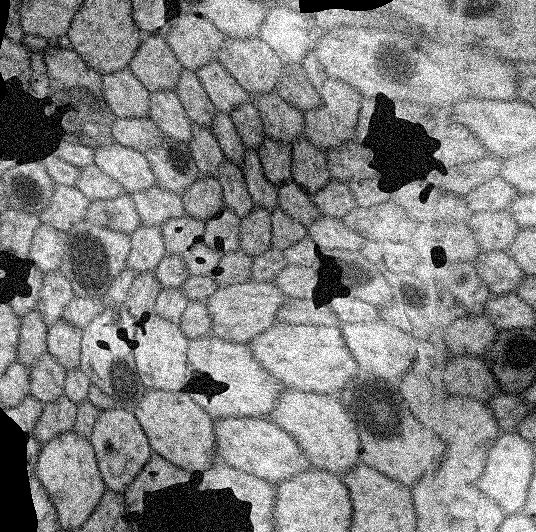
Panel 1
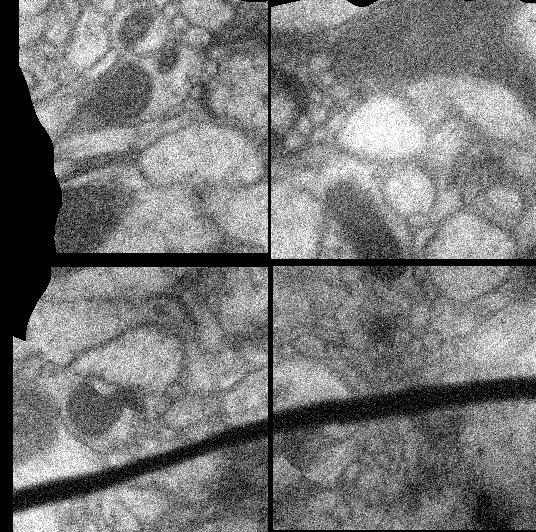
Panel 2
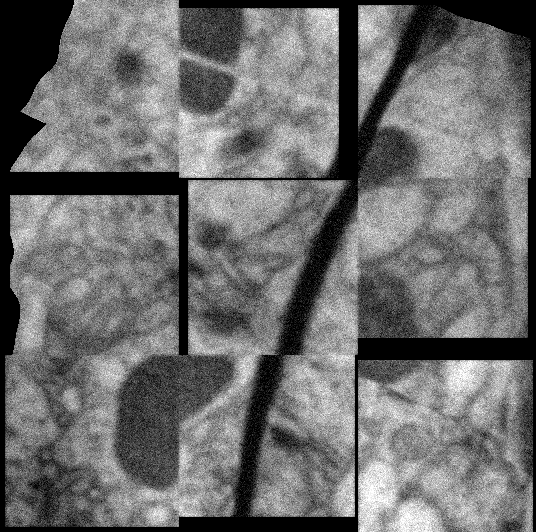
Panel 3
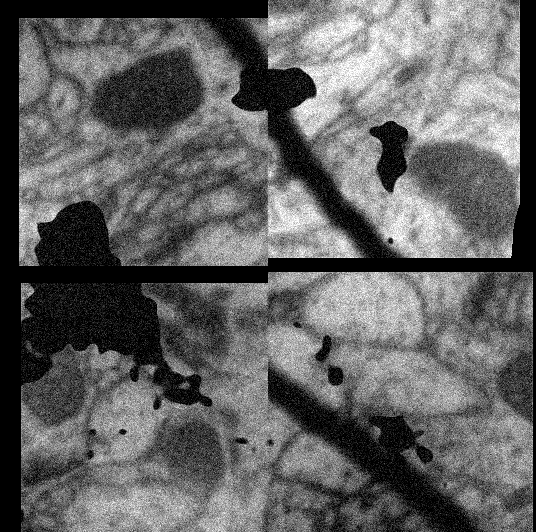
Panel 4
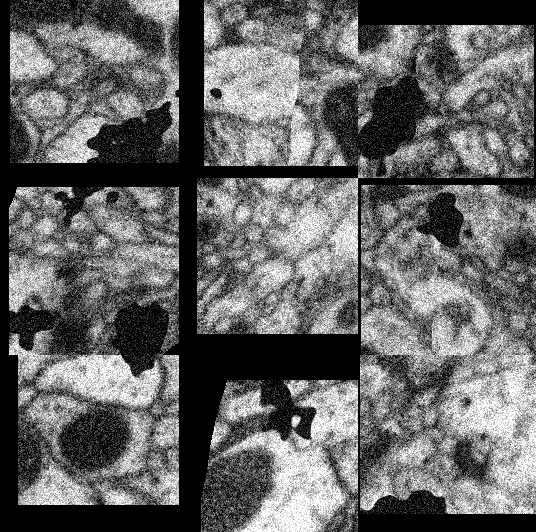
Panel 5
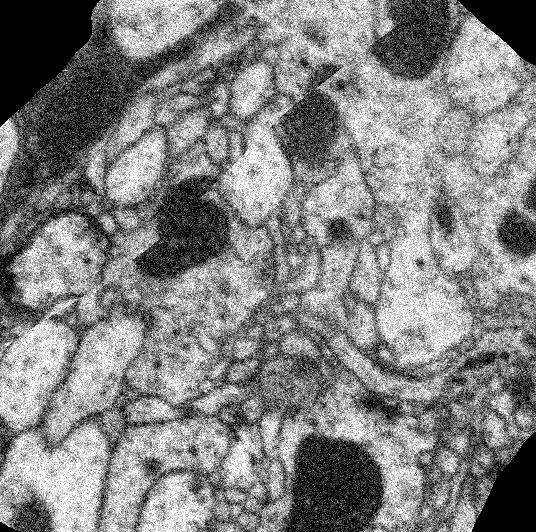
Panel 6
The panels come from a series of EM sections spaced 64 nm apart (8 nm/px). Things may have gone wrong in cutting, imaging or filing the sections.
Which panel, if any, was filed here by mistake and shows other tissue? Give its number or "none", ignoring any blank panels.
1

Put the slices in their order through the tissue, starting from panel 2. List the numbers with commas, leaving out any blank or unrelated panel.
2, 5, 4, 6, 3

